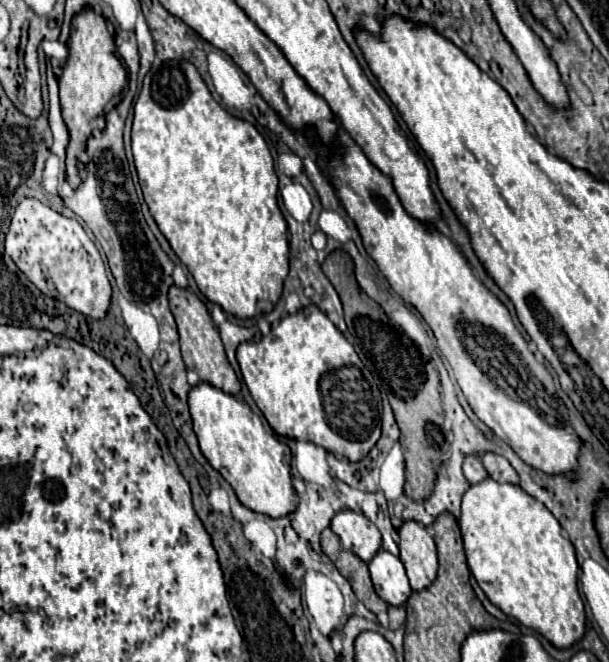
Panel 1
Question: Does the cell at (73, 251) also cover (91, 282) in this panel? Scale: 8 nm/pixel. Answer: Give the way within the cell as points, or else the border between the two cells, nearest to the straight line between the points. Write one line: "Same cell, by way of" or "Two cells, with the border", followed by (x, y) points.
Same cell, by way of (83, 267)

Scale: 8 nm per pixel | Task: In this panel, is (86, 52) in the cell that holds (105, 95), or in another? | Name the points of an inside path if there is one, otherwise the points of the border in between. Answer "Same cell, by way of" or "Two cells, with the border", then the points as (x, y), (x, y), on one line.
Same cell, by way of (94, 73)

